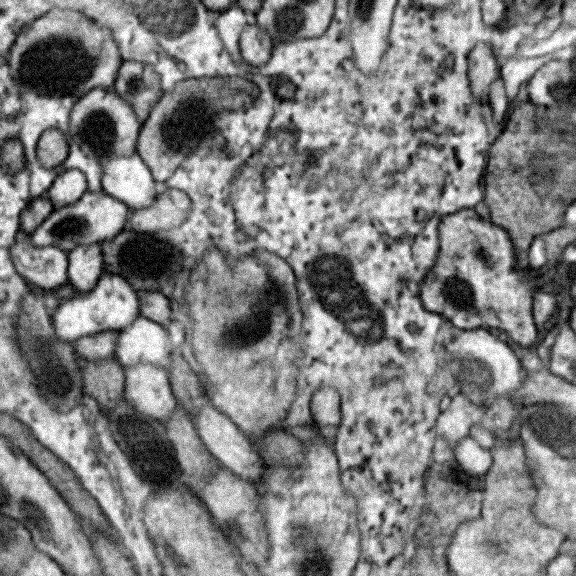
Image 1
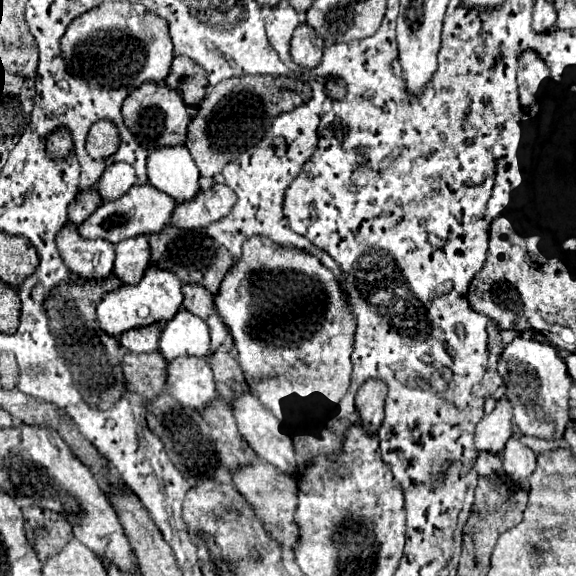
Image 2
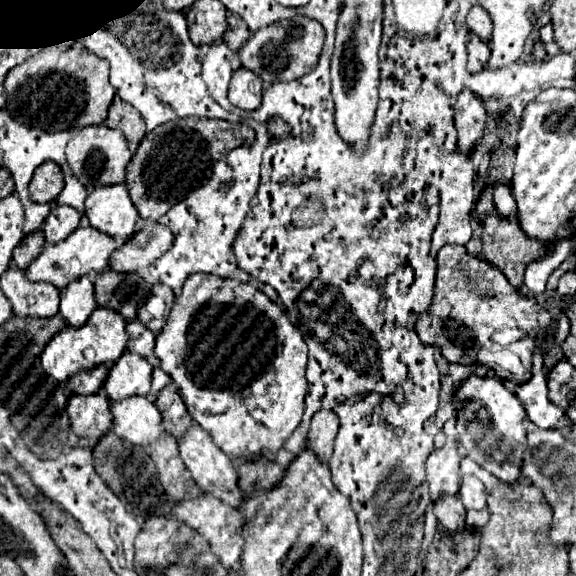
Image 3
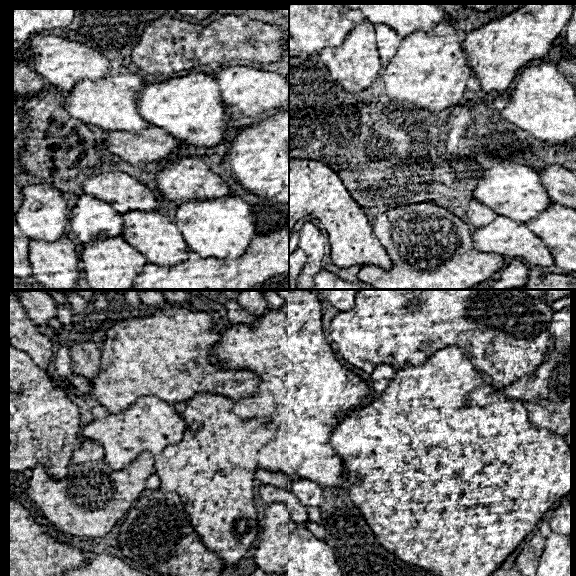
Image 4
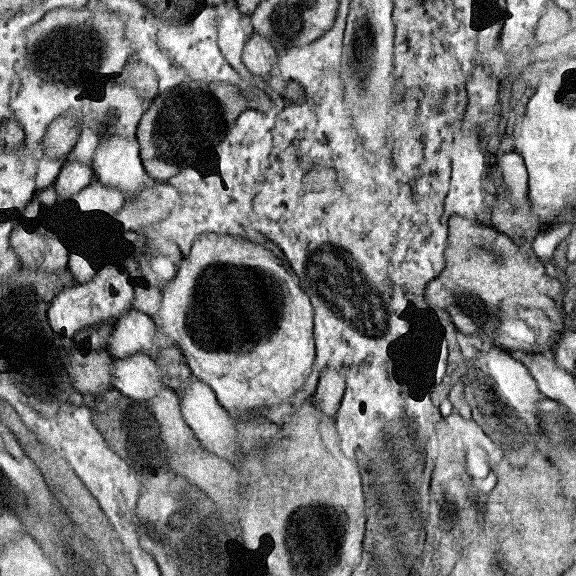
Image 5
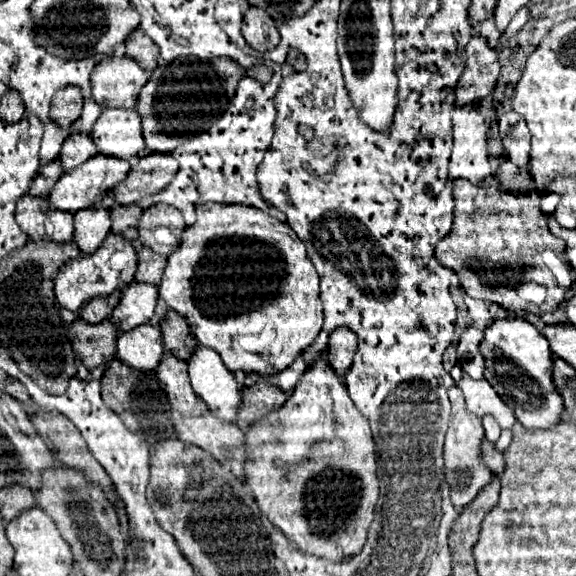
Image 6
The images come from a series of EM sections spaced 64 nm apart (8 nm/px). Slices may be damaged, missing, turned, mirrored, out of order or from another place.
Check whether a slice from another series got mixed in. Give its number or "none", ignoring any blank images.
4

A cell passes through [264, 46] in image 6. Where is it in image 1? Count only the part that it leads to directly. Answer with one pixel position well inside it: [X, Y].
[256, 45]

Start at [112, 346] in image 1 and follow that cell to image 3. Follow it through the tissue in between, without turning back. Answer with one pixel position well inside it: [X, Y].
[86, 383]

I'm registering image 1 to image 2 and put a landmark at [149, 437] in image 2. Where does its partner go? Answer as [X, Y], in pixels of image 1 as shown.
[105, 442]

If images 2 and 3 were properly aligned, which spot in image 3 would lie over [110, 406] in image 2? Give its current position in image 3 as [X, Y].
[61, 452]

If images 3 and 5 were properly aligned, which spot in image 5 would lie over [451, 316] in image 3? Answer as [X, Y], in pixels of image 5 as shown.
[459, 283]

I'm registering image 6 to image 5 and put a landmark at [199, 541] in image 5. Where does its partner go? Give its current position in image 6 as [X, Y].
[215, 512]

